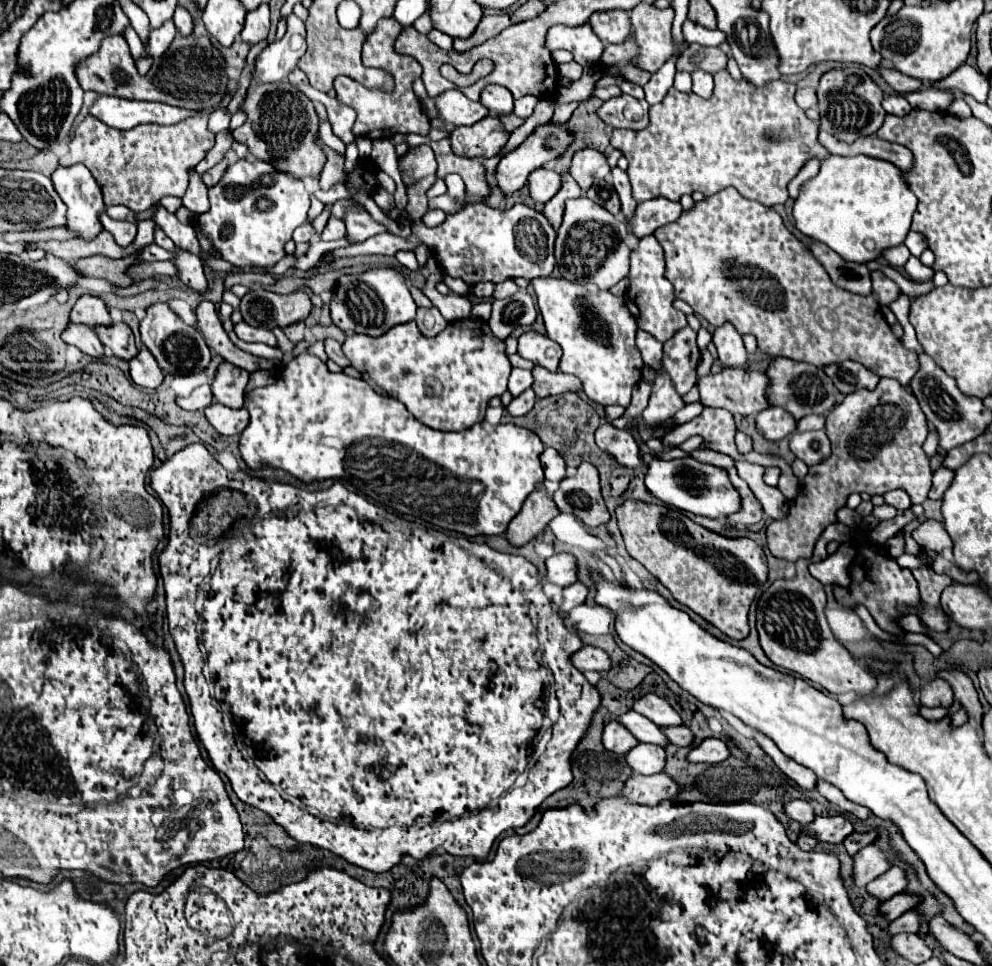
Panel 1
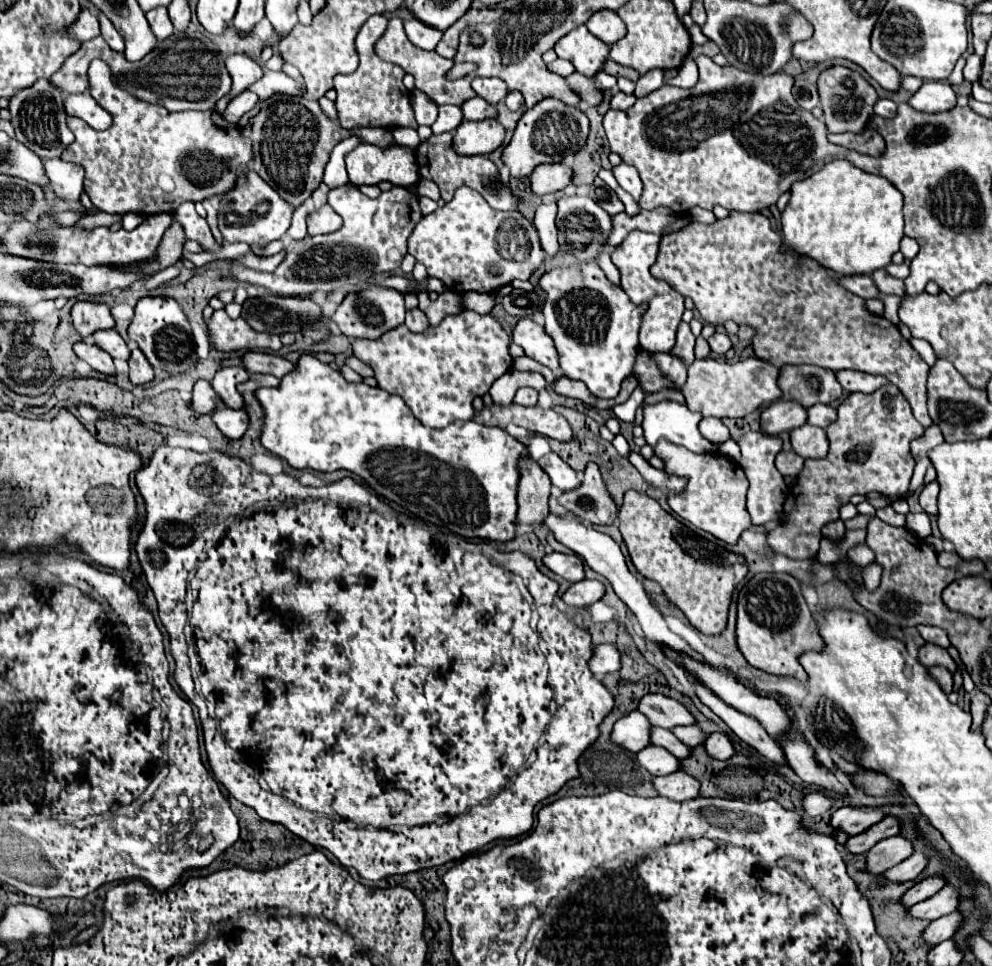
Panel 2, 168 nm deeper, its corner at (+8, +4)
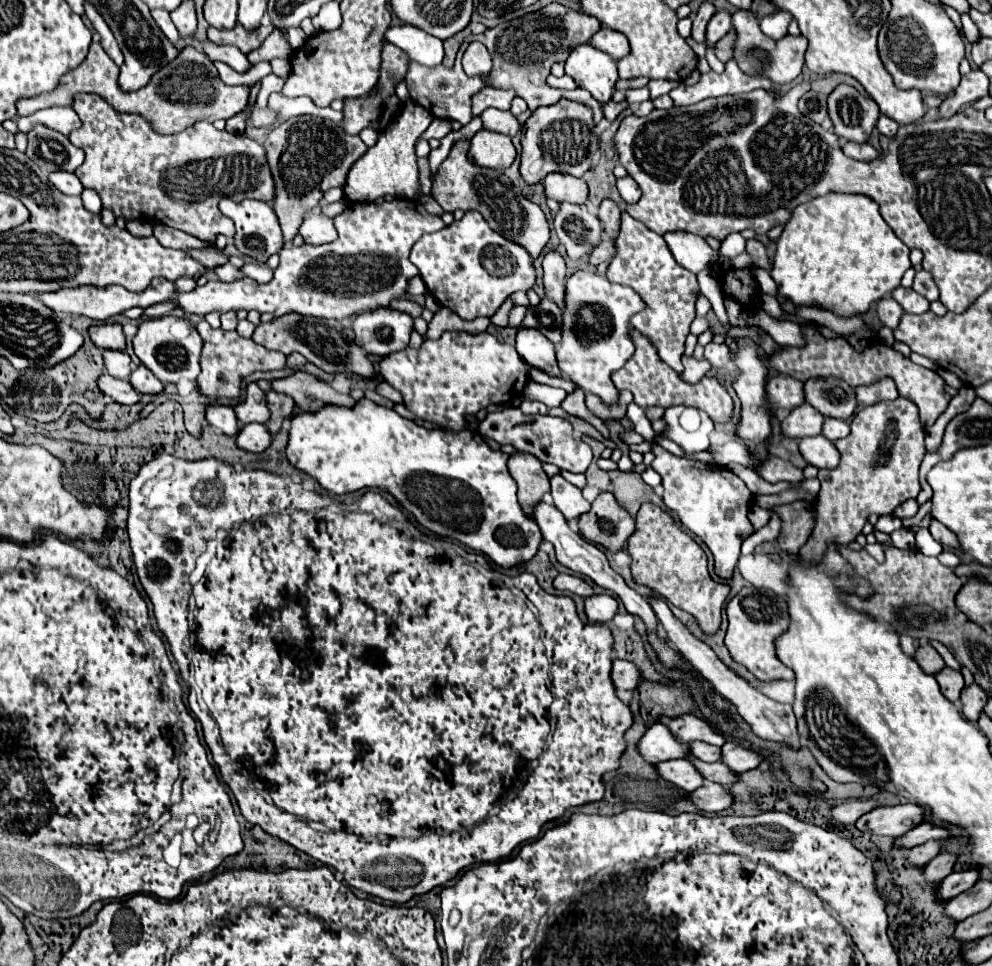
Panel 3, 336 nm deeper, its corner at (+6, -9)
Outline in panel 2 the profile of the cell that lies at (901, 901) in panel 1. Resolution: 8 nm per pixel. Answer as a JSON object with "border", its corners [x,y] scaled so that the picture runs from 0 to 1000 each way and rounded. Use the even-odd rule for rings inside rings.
{"border":[[[949,906],[932,908],[930,912],[922,914],[922,916],[910,927],[910,933],[908,933],[908,935],[912,935],[914,939],[920,939],[922,935],[932,933],[934,929],[943,927],[947,920],[951,920],[951,916],[953,916],[953,908],[949,908]]]}

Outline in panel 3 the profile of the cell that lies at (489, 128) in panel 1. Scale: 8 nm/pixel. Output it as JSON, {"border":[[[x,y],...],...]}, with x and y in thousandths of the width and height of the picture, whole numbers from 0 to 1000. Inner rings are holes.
{"border":[[[483,135],[475,143],[475,153],[473,153],[473,168],[487,172],[487,174],[499,174],[507,176],[515,172],[519,166],[519,153],[513,141],[493,137],[493,135]]]}

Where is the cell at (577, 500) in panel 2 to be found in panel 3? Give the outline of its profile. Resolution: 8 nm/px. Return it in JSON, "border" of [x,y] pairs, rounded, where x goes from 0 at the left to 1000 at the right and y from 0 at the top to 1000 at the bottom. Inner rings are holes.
{"border":[[[606,509],[596,528],[584,534],[584,549],[594,561],[608,563],[612,569],[622,571],[638,553],[638,536],[622,522],[616,509]]]}

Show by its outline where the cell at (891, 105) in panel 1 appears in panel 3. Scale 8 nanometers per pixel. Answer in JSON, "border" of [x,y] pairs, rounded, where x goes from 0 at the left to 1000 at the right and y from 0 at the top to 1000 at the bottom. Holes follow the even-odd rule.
{"border":[[[886,120],[884,135],[886,135],[888,139],[892,139],[892,141],[902,141],[902,139],[904,139],[904,133],[906,133],[906,128],[904,128],[902,124],[898,124],[898,122],[894,122],[894,120]]]}

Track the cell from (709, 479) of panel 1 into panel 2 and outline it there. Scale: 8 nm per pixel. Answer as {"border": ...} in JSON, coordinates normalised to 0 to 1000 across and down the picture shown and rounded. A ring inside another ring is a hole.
{"border":[[[636,467],[632,475],[642,483],[642,488],[644,488],[656,502],[660,502],[660,504],[664,504],[664,506],[668,506],[668,508],[672,508],[672,506],[686,508],[686,506],[691,504],[691,496],[686,496],[686,494],[672,494],[670,488],[658,486],[658,483],[656,483],[644,469],[640,469],[640,467]]]}

